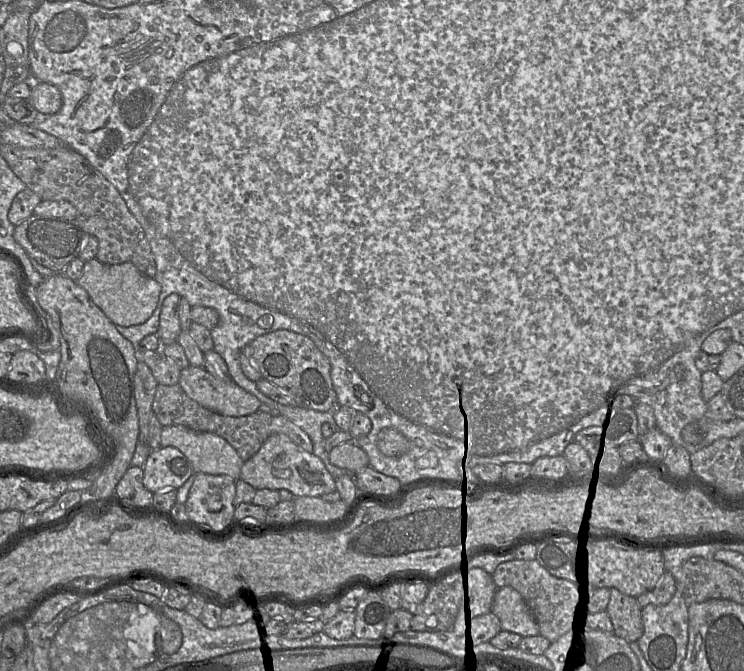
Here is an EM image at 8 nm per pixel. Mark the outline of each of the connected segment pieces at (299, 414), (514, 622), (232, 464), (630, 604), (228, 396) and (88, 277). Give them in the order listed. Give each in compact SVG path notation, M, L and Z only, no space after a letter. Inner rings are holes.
M275 402L275 404L276 405L273 407L273 410L266 410L266 411L275 411L278 414L286 417L291 422L293 422L295 425L300 427L309 436L309 438L311 439L312 444L313 444L313 452L311 452L311 453L313 455L316 455L317 457L319 457L322 460L325 468L327 469L327 471L333 477L334 480L345 475L345 474L351 474L344 469L340 469L340 468L332 465L329 462L328 453L324 449L324 437L321 433L322 424L323 423L330 423L333 428L333 432L336 431L337 424L335 423L332 412L320 412L320 411L307 409L305 407L295 407L295 406L283 405L278 402Z
M510 586L498 588L492 605L492 612L498 617L501 629L522 637L536 636L539 626L521 594Z
M184 425L163 426L160 438L161 447L175 447L180 450L192 464L195 473L227 475L235 481L240 478L244 461L236 449L221 436L190 429Z
M613 588L606 611L612 621L613 632L616 636L624 639L629 645L642 636L642 608L637 598L627 596Z
M189 365L182 369L178 384L192 400L224 416L247 416L261 407L258 398L232 379L219 379L204 367Z
M96 258L85 261L82 275L76 281L89 295L91 300L115 324L123 327L139 325L146 322L153 314L161 293L160 284L151 277L141 273L132 263L105 264Z

